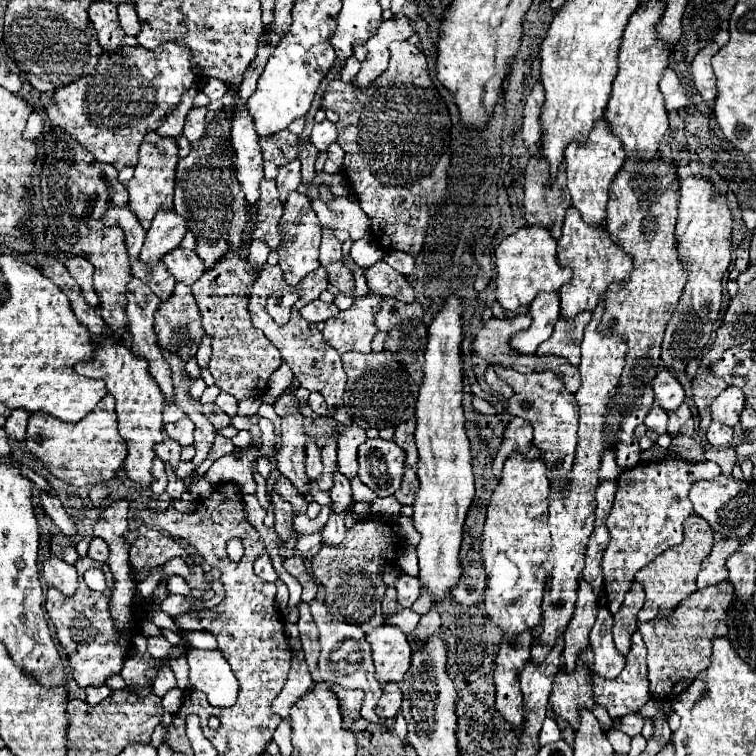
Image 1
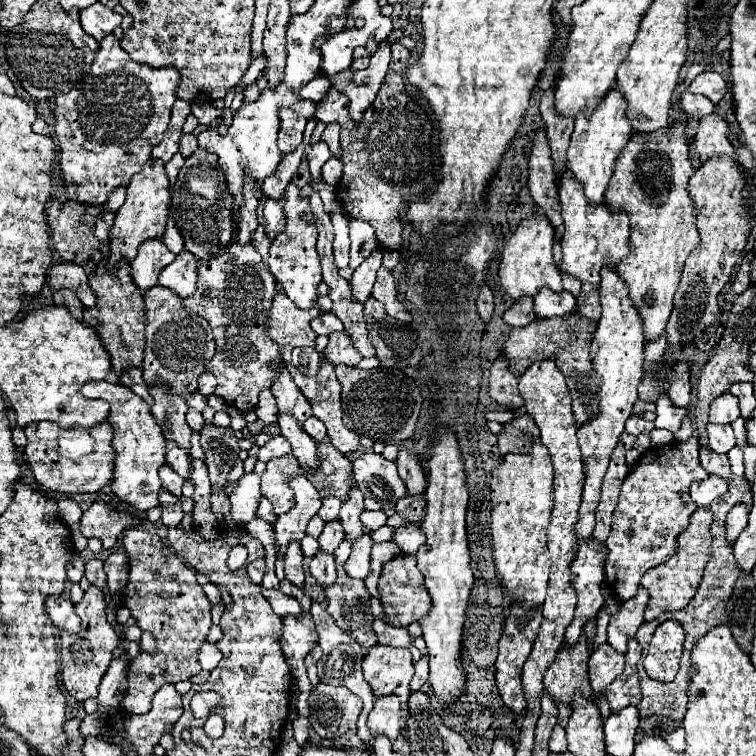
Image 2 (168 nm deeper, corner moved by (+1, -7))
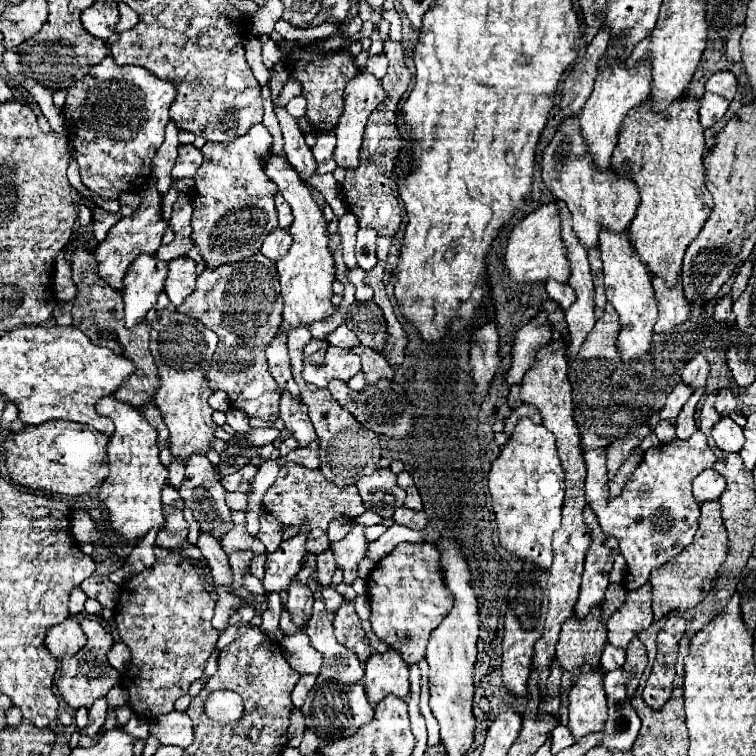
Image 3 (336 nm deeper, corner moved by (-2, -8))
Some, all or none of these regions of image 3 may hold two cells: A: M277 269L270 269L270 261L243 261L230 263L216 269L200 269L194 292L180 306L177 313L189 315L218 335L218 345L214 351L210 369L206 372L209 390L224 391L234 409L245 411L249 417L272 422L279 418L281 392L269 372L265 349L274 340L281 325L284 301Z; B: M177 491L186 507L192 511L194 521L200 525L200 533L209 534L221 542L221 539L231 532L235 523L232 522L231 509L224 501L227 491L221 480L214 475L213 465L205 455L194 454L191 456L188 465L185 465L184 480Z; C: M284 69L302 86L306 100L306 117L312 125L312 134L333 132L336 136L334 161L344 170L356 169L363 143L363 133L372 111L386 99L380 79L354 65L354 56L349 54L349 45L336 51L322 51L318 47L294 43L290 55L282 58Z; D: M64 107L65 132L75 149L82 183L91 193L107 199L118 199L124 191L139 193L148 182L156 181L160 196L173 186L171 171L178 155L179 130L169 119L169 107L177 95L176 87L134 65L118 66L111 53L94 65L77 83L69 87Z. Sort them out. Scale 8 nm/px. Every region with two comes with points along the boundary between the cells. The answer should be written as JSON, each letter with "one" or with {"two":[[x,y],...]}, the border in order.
{"A":"one","B":"one","C":{"two":[[361,70],[344,87],[342,93],[342,112],[333,131]]},"D":{"two":[[170,121],[165,125],[163,140],[151,159],[152,179]]}}

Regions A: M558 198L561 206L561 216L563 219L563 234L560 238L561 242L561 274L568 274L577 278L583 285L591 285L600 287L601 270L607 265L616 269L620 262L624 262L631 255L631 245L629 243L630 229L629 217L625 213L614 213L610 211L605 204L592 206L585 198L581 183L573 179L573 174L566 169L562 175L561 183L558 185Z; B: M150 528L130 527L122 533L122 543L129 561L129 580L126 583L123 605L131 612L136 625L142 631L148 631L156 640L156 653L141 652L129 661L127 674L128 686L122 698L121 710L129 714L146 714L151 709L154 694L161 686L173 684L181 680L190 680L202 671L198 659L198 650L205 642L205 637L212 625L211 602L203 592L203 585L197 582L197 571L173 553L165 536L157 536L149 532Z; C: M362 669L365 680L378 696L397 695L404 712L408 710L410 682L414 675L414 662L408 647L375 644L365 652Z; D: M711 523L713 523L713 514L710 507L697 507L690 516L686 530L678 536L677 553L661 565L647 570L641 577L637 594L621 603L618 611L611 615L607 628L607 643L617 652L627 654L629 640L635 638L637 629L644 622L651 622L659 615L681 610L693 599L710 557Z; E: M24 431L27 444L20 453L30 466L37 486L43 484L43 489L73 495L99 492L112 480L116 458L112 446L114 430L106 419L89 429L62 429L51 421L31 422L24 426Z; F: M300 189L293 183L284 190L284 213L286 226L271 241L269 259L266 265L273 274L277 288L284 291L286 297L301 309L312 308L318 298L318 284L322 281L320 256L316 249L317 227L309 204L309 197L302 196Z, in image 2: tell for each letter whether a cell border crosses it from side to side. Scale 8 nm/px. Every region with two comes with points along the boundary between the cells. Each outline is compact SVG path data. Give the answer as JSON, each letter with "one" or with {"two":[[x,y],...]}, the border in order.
{"A":"one","B":"one","C":"one","D":{"two":[[640,586],[649,595],[643,610],[644,621]]},"E":"one","F":"one"}

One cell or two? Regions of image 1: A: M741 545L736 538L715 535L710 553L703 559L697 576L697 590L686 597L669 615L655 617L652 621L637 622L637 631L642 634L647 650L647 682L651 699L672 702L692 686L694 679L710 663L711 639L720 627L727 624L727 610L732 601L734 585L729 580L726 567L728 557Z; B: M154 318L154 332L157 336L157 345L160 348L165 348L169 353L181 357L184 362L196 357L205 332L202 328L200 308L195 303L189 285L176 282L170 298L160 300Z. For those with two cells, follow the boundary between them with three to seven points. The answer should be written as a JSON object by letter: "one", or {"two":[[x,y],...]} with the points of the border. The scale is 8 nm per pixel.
{"A":{"two":[[728,580],[720,580],[715,584],[697,589]]},"B":"one"}

